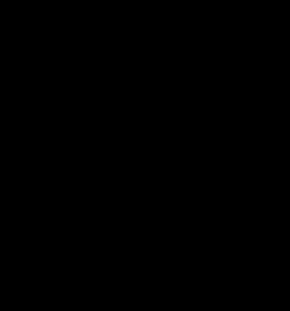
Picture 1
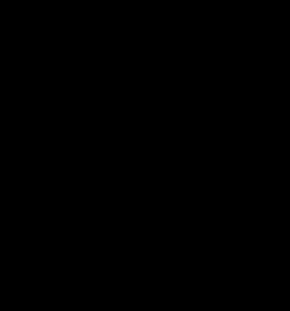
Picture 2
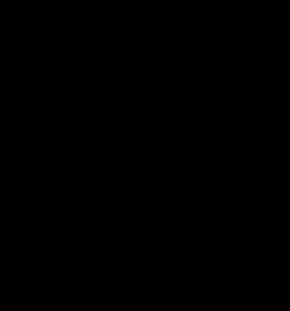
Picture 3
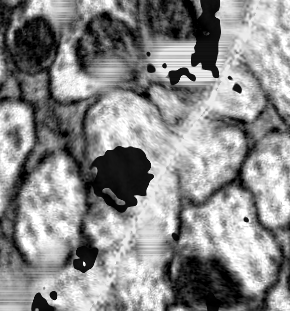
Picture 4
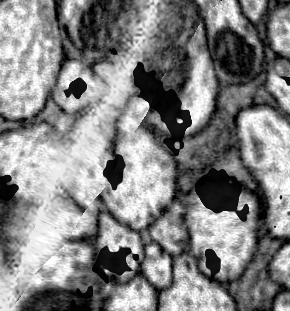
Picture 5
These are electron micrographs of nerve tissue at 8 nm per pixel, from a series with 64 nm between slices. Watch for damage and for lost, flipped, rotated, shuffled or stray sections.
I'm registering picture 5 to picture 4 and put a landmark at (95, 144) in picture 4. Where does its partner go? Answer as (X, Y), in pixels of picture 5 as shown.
(168, 182)

